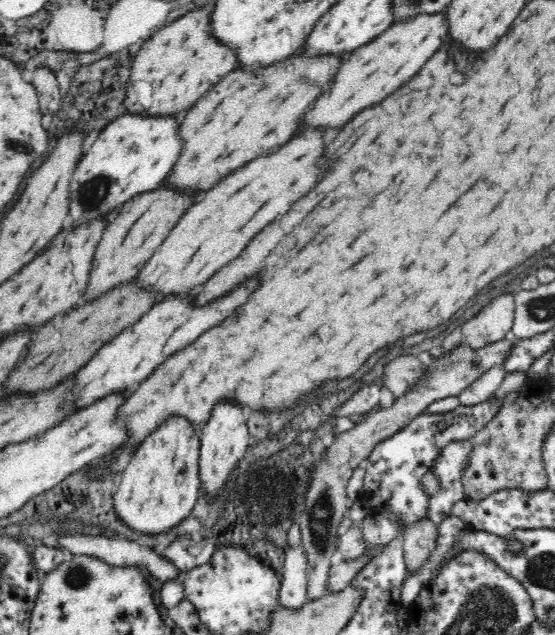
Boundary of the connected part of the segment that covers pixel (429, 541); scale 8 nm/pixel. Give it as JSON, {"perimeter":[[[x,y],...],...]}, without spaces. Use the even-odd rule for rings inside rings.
{"perimeter":[[[430,519],[407,524],[400,532],[403,540],[403,555],[408,574],[420,570],[430,554],[436,548],[438,538],[438,525],[434,525]]]}

